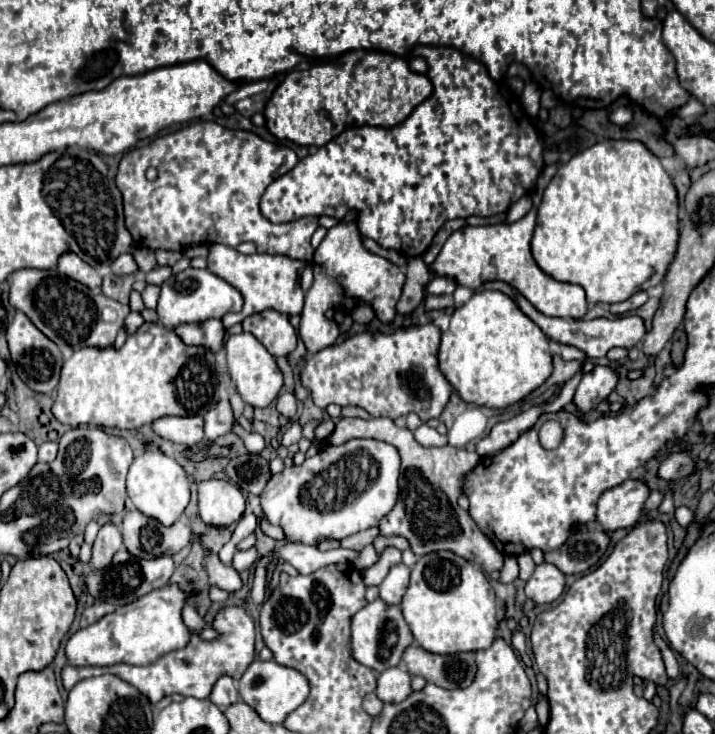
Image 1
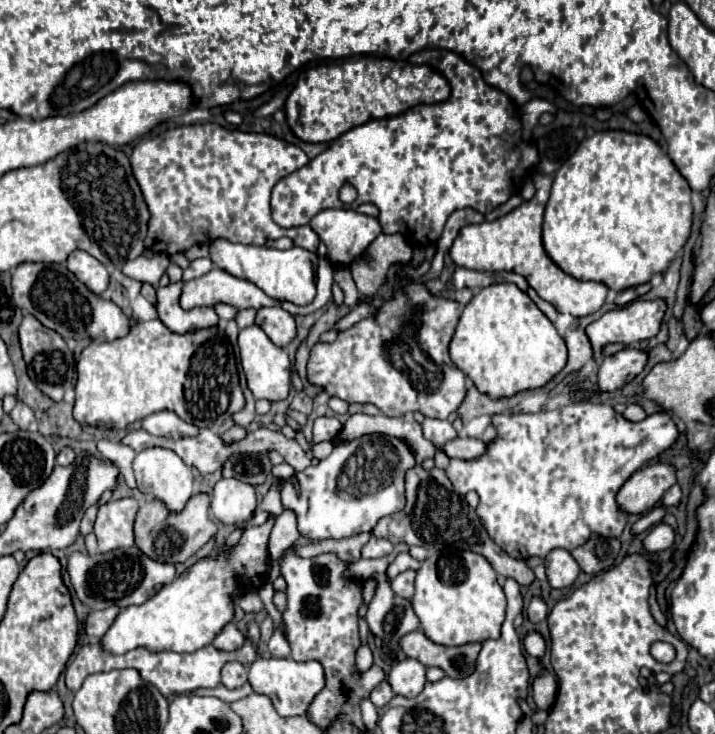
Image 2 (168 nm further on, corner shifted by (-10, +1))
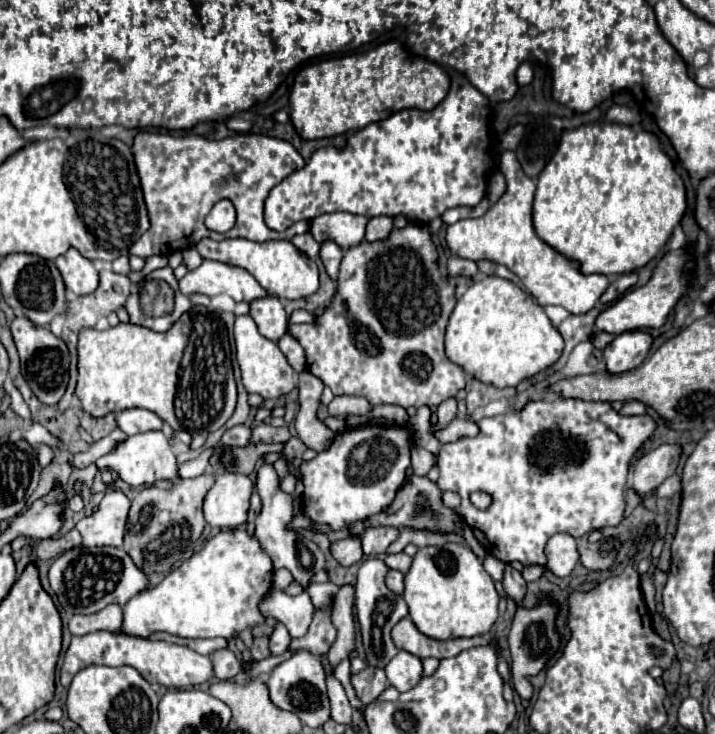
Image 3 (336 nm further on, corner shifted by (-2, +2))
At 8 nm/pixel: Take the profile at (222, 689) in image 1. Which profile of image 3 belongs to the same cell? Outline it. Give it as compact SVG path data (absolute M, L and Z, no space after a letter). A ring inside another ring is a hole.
M228 647L214 651L212 653L212 663L214 663L214 675L222 681L234 679L240 673L240 663Z

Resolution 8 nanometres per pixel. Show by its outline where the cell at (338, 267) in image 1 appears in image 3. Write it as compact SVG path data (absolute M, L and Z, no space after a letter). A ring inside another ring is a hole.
M326 213L310 223L310 231L318 241L334 239L344 251L362 243L368 219L352 213Z

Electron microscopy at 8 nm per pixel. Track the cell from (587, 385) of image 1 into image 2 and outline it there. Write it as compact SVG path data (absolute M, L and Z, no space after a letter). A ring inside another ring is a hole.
M624 348L624 352L604 358L598 370L598 390L614 392L626 386L644 370L646 360L648 360L646 352L634 348Z

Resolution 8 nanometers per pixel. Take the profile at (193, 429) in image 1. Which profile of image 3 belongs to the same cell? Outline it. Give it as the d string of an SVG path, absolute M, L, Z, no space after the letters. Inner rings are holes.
M126 409L114 413L116 427L124 431L126 435L136 435L144 431L154 431L154 429L164 429L164 421L146 409Z

